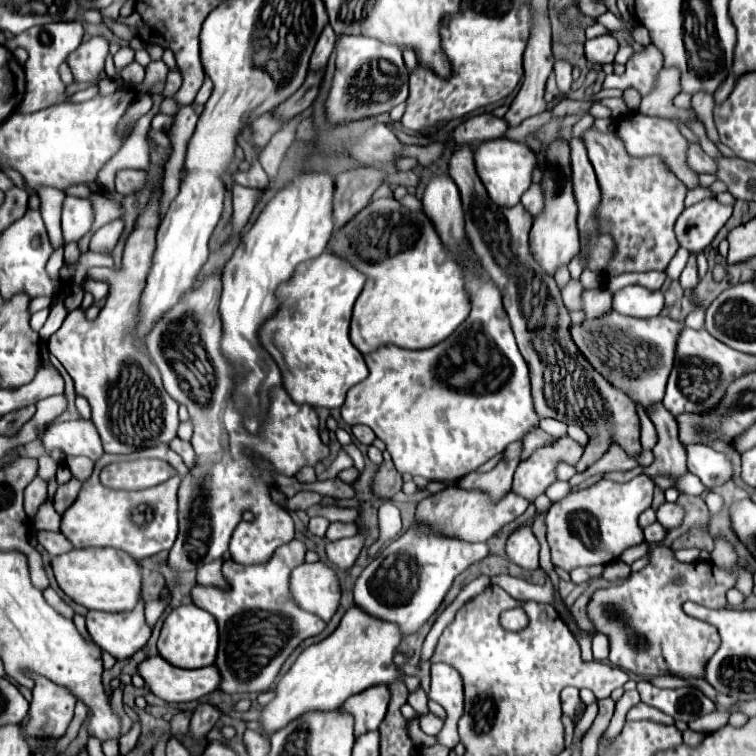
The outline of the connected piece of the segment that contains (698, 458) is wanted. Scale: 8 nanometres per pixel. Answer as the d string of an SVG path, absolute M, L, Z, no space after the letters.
M691 444L687 450L687 468L705 484L707 490L723 486L733 478L733 462L723 454L703 444Z

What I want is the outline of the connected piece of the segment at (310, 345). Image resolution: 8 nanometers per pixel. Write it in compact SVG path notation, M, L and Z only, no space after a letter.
M327 248L319 258L301 264L295 270L293 278L279 286L277 296L281 300L281 312L265 322L259 336L263 346L277 360L283 374L283 388L295 400L295 404L309 404L313 408L321 406L329 410L341 408L347 390L367 378L367 366L363 354L349 340L351 310L357 296L361 294L363 284L365 284L365 274L357 272L343 256L337 256L335 252L331 252L331 248Z

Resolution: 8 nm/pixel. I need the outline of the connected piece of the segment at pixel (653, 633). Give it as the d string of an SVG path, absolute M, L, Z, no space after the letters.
M653 548L649 564L641 572L629 574L609 588L599 588L585 612L593 628L609 638L609 660L615 666L631 670L645 680L657 674L703 678L707 660L719 648L719 632L707 622L687 616L681 604L687 600L719 602L719 608L725 608L725 592L733 584L733 574L719 568L715 572L709 562L683 564L673 558L669 548Z

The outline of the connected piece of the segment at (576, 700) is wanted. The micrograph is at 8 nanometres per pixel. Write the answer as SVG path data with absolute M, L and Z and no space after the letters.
M565 688L565 690L561 692L561 704L563 704L563 714L573 716L573 714L577 712L577 706L581 704L579 690L577 690L577 688Z

